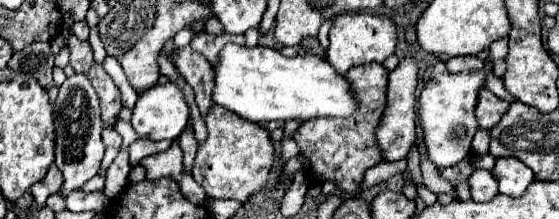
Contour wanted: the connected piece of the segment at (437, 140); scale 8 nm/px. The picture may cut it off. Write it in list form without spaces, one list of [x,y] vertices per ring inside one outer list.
[[[485,63],[481,71],[463,71],[463,73],[439,73],[435,75],[419,95],[419,123],[423,133],[423,143],[427,155],[435,167],[451,167],[461,163],[471,151],[471,139],[479,129],[475,121],[475,101],[477,91],[485,85],[485,73],[493,69],[493,63]]]

